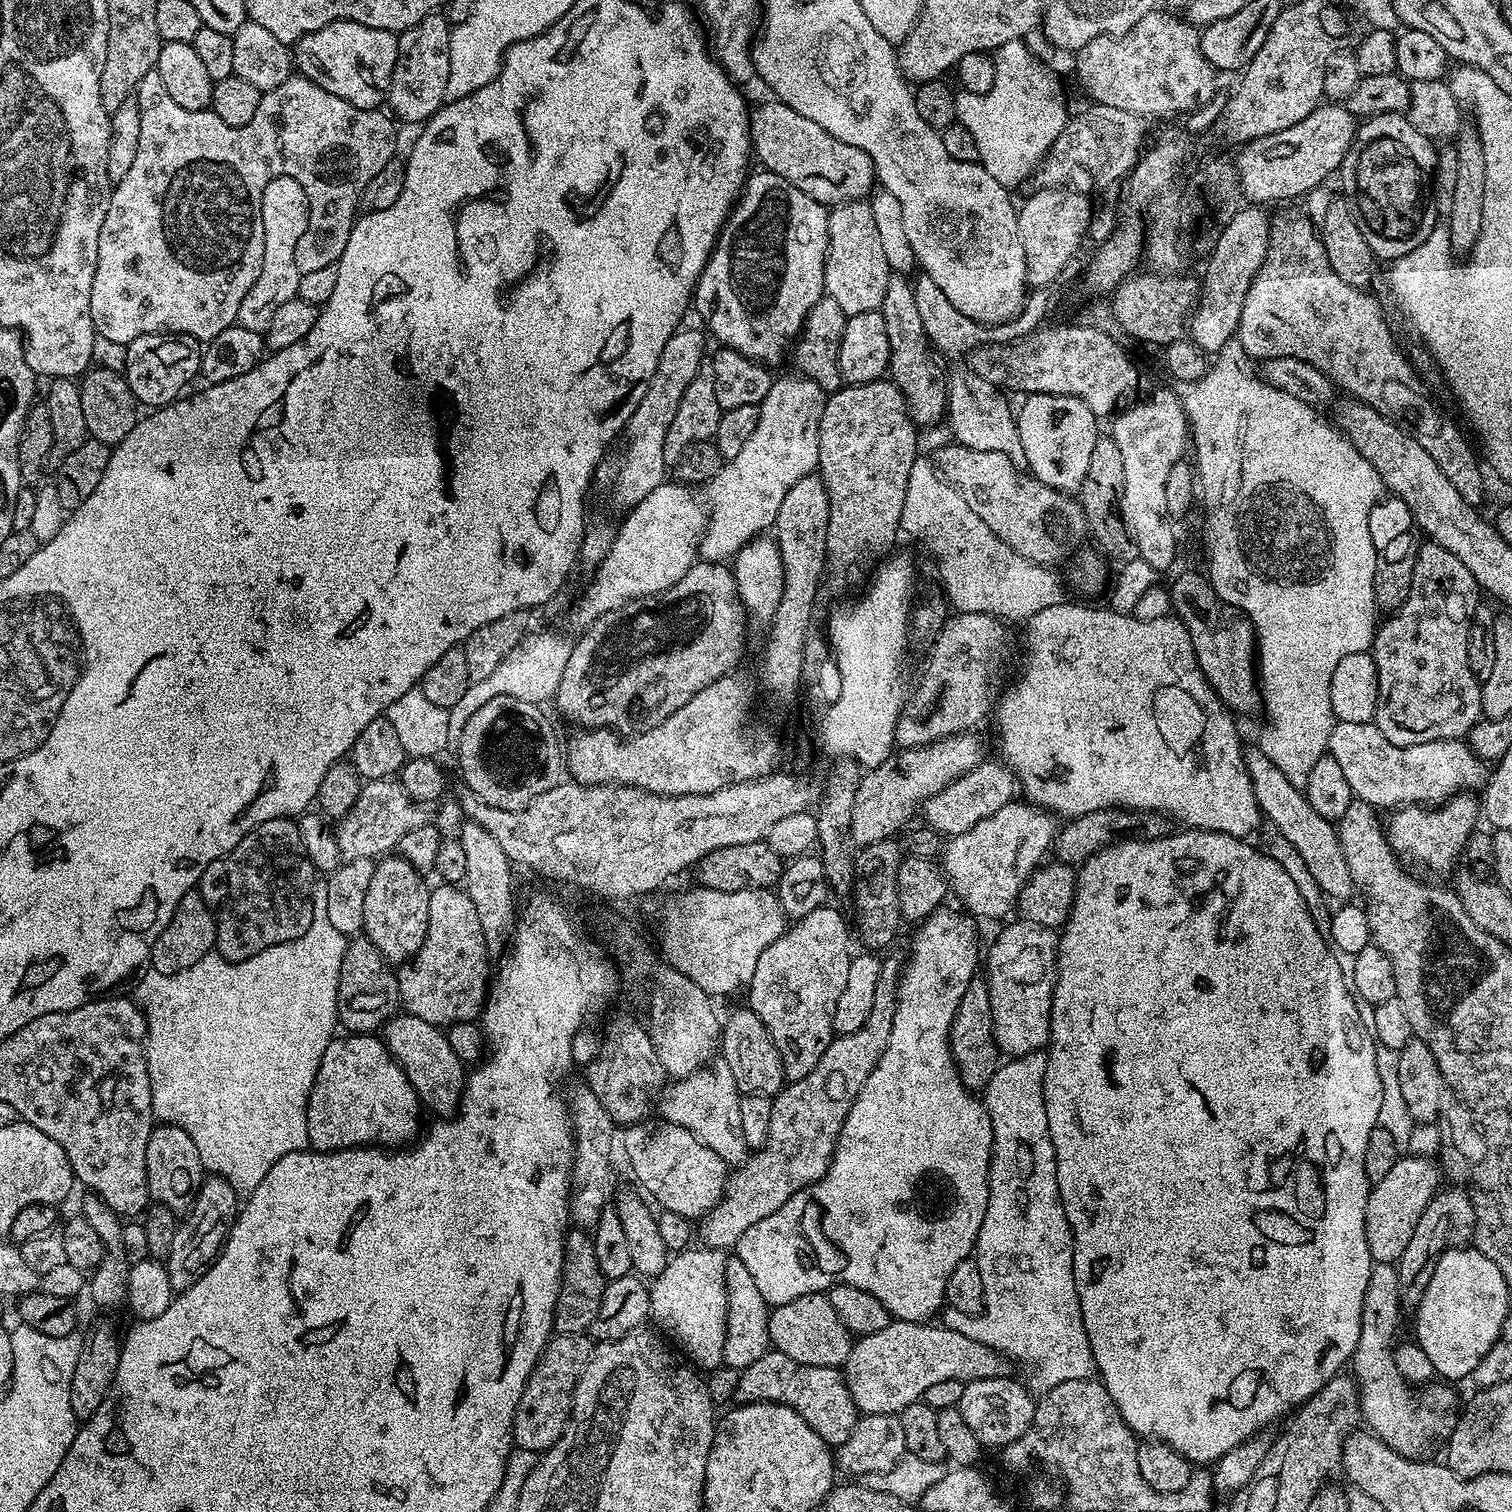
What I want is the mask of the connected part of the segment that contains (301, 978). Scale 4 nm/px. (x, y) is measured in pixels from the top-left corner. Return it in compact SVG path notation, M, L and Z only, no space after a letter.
M320 894L313 899L312 902L312 921L310 922L310 930L306 930L304 936L294 938L290 942L282 942L278 946L269 948L267 952L260 952L257 956L252 956L248 960L237 960L235 962L227 960L219 954L209 954L204 956L198 962L194 962L194 966L190 966L186 970L178 970L178 974L158 974L151 970L145 971L144 977L140 980L140 985L136 988L134 999L139 1004L140 1009L144 1012L146 1018L146 1026L148 1027L148 1039L144 1041L144 1060L148 1064L148 1073L150 1074L150 1090L152 1091L152 1115L161 1124L173 1124L182 1130L186 1130L186 1134L190 1136L190 1142L194 1142L194 1146L198 1150L198 1158L204 1164L205 1169L211 1175L220 1176L226 1182L230 1182L230 1186L238 1194L247 1194L252 1192L258 1186L258 1182L262 1182L262 1178L266 1178L266 1174L270 1171L270 1166L274 1166L274 1162L278 1162L278 1158L282 1158L287 1152L303 1152L309 1147L308 1143L308 1123L306 1122L306 1110L308 1109L308 1095L314 1086L314 1078L318 1074L318 1066L322 1062L322 1054L326 1054L326 1046L337 1035L338 1017L338 982L340 981L340 971L342 970L342 958L346 954L346 946L349 937L343 936L333 924L330 918L326 918L326 898Z

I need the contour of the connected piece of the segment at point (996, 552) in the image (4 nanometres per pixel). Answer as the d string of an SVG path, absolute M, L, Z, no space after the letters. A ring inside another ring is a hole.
M917 458L914 466L910 466L900 527L905 533L917 536L940 559L944 590L956 612L981 612L1005 622L1027 622L1034 614L1065 603L1064 584L1052 573L1055 571L1010 550L1010 546L999 540L994 530L970 510L966 498L940 475L931 459Z

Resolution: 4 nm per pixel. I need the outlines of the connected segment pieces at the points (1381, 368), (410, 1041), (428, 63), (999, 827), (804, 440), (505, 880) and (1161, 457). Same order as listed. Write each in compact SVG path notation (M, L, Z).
M1280 212L1271 217L1272 232L1268 235L1268 253L1254 282L1250 282L1246 302L1242 302L1238 339L1244 347L1245 356L1257 362L1274 358L1298 358L1302 362L1310 362L1310 366L1322 370L1322 374L1326 374L1337 389L1345 388L1352 395L1349 397L1369 404L1383 416L1395 420L1404 431L1412 435L1418 446L1422 446L1422 450L1430 454L1430 458L1434 458L1434 462L1438 462L1442 474L1454 482L1454 490L1458 490L1458 494L1462 494L1468 504L1480 506L1484 500L1484 476L1480 473L1480 464L1476 461L1467 438L1450 421L1440 417L1419 374L1412 369L1411 362L1396 345L1379 302L1374 297L1367 296L1367 291L1347 284L1334 272L1327 260L1317 225L1307 215L1297 212Z
M397 1014L382 1029L384 1046L400 1064L410 1086L414 1086L421 1105L440 1118L448 1118L460 1107L460 1093L464 1091L465 1065L450 1050L447 1035L437 1025L422 1022L407 1014Z
M443 11L431 12L422 22L410 26L399 33L398 58L394 66L394 74L388 87L387 107L397 121L405 120L408 124L423 125L446 103L446 82L450 82L450 34L453 25Z
M1013 802L1002 806L990 818L978 822L978 826L972 826L962 834L951 837L942 848L942 867L951 891L956 892L960 900L969 908L967 911L973 917L981 916L984 920L1003 921L1008 911L1017 907L1020 892L1028 883L1033 872L1041 867L1044 855L1049 855L1050 849L1055 845L1058 835L1058 820L1053 813L1036 807L1031 802Z
M803 374L795 375L773 379L770 394L766 394L760 404L754 435L706 485L710 519L698 549L705 561L731 561L748 541L767 533L764 531L775 525L782 498L786 498L790 486L794 486L798 478L806 478L817 471L820 463L818 434L826 393L818 382Z
M468 820L460 828L458 839L466 853L466 891L474 910L478 910L478 922L482 922L482 934L489 953L503 953L509 947L510 937L516 923L517 901L512 901L512 871L514 865L506 850L490 834L490 830L478 826L478 822Z
M1168 388L1158 389L1152 400L1126 408L1117 411L1110 420L1110 435L1114 442L1118 442L1118 450L1126 466L1120 517L1126 530L1132 533L1137 557L1151 568L1163 570L1168 560L1176 556L1176 532L1166 510L1166 478L1170 478L1172 467L1185 459L1184 447L1190 444L1188 415L1177 393Z

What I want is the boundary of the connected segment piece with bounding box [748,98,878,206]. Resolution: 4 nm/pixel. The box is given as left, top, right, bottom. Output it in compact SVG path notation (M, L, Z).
M768 98L765 104L753 107L748 129L752 131L752 150L765 169L798 186L819 204L835 206L851 200L863 200L877 187L878 179L874 162L866 150L850 146L850 142L838 142L834 134L826 134L818 122L802 118L798 110L782 101Z

